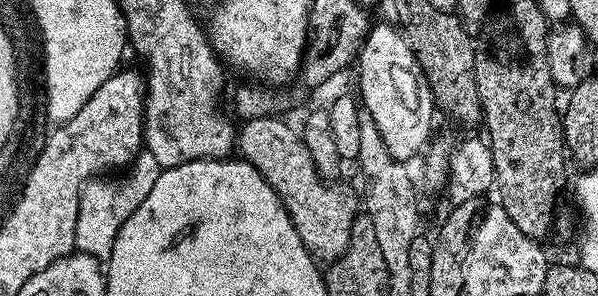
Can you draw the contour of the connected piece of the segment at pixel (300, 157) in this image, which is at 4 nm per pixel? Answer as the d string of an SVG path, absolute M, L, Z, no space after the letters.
M274 114L251 115L250 121L243 128L241 125L237 129L237 151L240 153L241 159L248 161L252 166L256 166L256 170L260 170L260 174L272 186L272 190L276 190L276 194L282 199L283 206L288 210L288 214L300 234L300 242L304 242L304 246L311 252L315 260L329 266L348 250L352 238L352 222L360 214L359 193L357 196L348 185L338 184L342 182L329 184L323 180L312 162L312 154L308 154L308 150L304 146L301 135L295 129L293 132L284 121L277 120L278 118Z

